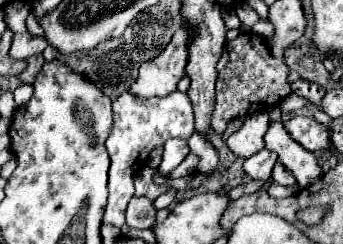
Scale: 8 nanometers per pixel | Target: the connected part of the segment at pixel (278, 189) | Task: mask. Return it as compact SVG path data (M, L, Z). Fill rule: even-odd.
M270 183L268 187L268 195L272 195L274 199L284 199L284 197L292 197L296 193L294 187L282 187L278 183Z

